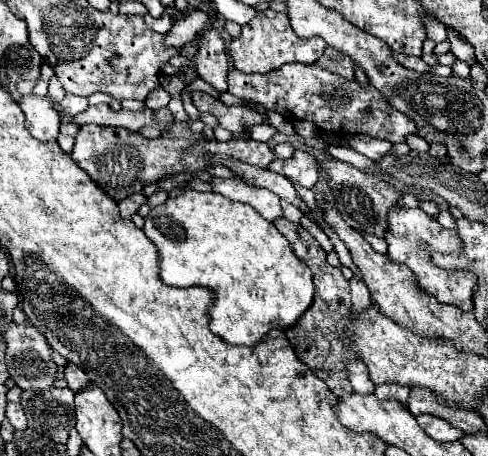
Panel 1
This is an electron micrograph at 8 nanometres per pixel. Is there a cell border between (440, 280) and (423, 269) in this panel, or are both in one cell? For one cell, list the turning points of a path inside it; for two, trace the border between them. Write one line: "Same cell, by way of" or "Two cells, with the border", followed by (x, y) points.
Same cell, by way of (431, 273)

